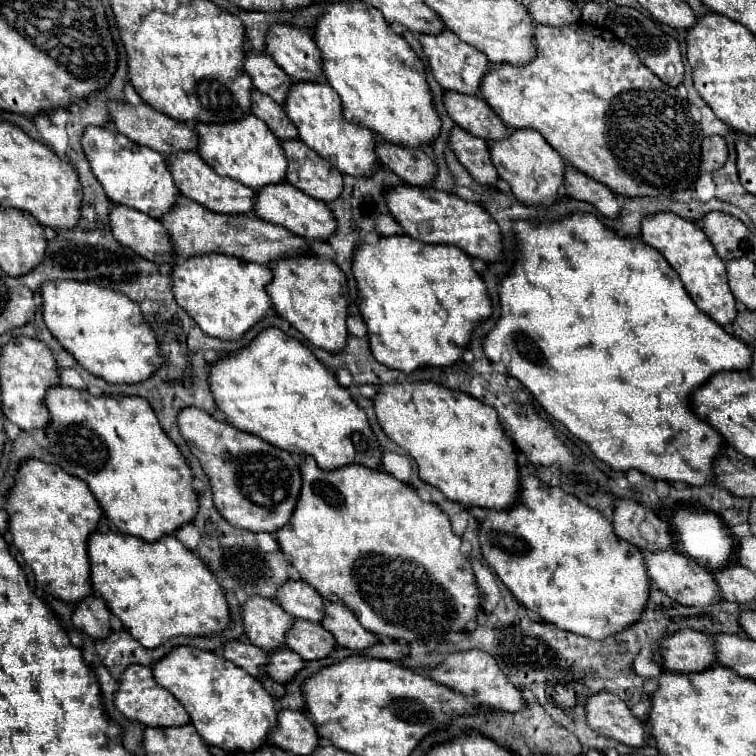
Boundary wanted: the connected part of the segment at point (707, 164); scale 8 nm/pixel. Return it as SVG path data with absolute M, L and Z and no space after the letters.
M710 136L702 140L702 158L700 158L700 172L714 172L726 162L728 150L726 142L720 136Z

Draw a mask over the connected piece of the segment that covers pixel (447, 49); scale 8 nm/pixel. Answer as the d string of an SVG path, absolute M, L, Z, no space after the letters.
M442 30L440 34L420 34L418 40L428 58L430 72L442 88L454 90L454 92L464 92L464 94L478 94L482 74L488 68L488 58L480 50L476 50L474 46L468 46L450 30Z

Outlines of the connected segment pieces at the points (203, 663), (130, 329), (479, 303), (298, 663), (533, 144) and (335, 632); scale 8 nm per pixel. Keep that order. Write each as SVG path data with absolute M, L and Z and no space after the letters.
M176 646L152 664L158 686L170 690L190 716L190 724L204 738L206 744L218 746L226 752L256 750L266 742L270 728L276 724L274 698L262 688L260 680L246 670L228 662L222 654L200 650L192 646Z
M52 280L40 286L40 296L42 296L42 318L46 328L64 346L64 350L70 352L76 358L76 362L90 374L112 384L136 384L148 378L148 374L158 370L158 366L162 364L156 336L152 334L150 326L140 314L136 302L128 300L124 294L78 280Z
M406 234L380 236L376 244L360 242L354 250L352 274L362 298L358 308L368 330L372 356L388 368L412 372L424 366L450 366L458 362L474 324L492 314L486 286L472 268L470 256L450 244L424 244Z
M280 648L268 654L268 664L264 666L264 670L268 672L268 676L280 684L288 682L300 668L304 666L302 658L292 652L290 648Z
M510 130L510 134L502 140L486 140L486 146L490 152L490 160L498 170L498 176L510 184L514 196L520 202L530 206L550 206L562 194L564 160L536 130Z
M324 602L324 618L320 624L336 638L338 646L350 650L366 650L378 640L378 636L366 632L360 622L356 622L356 616L340 602Z

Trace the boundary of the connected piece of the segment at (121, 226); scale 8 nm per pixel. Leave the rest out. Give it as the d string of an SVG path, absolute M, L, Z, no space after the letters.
M116 202L110 204L108 220L114 240L122 246L156 264L174 262L174 254L168 250L168 234L164 234L160 220Z

